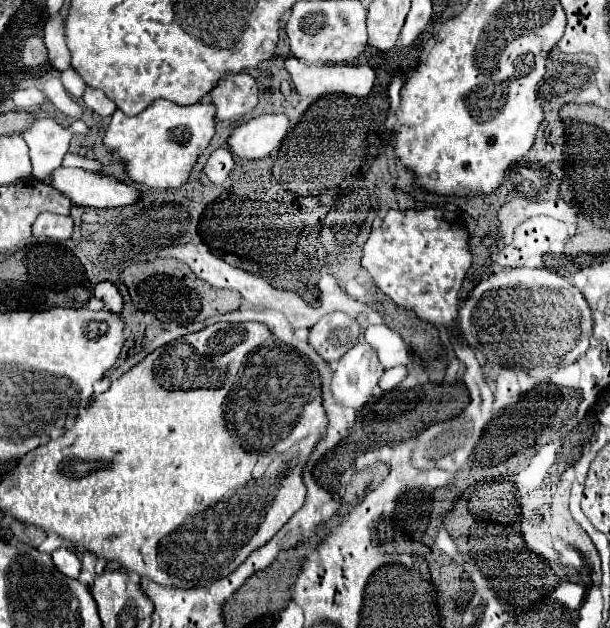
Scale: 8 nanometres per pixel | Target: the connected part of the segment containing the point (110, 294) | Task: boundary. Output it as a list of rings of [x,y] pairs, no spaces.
[[[101,282],[95,286],[93,290],[95,298],[103,300],[105,302],[105,308],[109,308],[113,314],[119,314],[121,308],[123,308],[123,298],[121,298],[121,292],[119,288],[113,284],[113,282]]]

